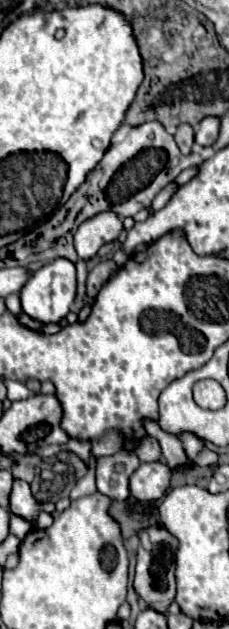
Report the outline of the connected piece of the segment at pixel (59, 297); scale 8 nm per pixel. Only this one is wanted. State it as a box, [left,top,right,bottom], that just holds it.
[20,257,76,323]

